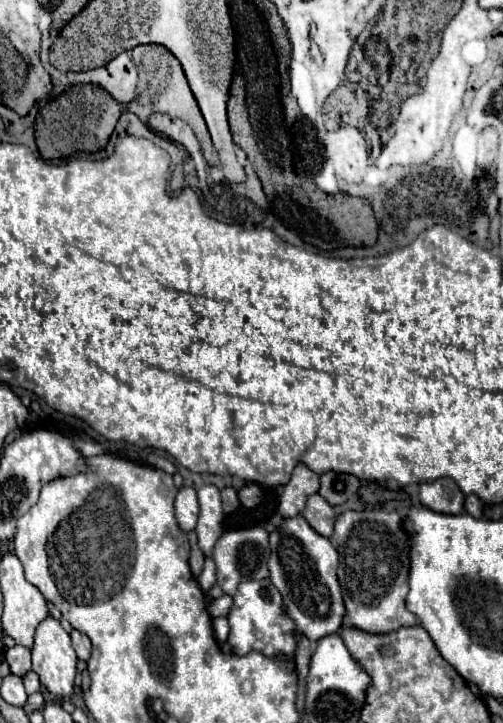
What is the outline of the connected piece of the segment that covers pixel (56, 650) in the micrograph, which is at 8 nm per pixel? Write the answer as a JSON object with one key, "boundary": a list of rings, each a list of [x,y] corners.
{"boundary":[[[48,617],[40,623],[34,637],[32,647],[32,671],[38,673],[40,683],[44,689],[48,689],[52,695],[60,699],[70,699],[74,693],[74,677],[76,677],[76,653],[70,643],[70,635],[64,631],[64,627],[54,619]]]}

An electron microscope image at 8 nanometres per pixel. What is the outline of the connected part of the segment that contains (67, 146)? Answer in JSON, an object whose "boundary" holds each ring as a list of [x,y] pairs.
{"boundary":[[[70,85],[64,93],[46,103],[34,121],[34,137],[44,159],[68,157],[78,151],[90,153],[106,147],[110,133],[122,113],[122,105],[98,85]]]}

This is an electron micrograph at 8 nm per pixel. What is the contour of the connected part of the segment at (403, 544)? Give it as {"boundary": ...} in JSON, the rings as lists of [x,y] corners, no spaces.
{"boundary":[[[364,509],[364,511],[344,511],[338,515],[334,525],[334,535],[330,541],[340,553],[338,579],[342,585],[342,595],[346,603],[346,623],[366,633],[392,633],[404,625],[420,625],[420,619],[406,609],[404,601],[408,595],[408,573],[410,573],[410,533],[404,527],[406,517],[398,511],[386,509]]]}

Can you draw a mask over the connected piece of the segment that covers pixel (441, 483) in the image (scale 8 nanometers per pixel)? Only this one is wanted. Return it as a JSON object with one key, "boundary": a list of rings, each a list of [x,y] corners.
{"boundary":[[[450,477],[422,483],[420,503],[436,513],[448,513],[448,515],[464,513],[464,493]]]}

